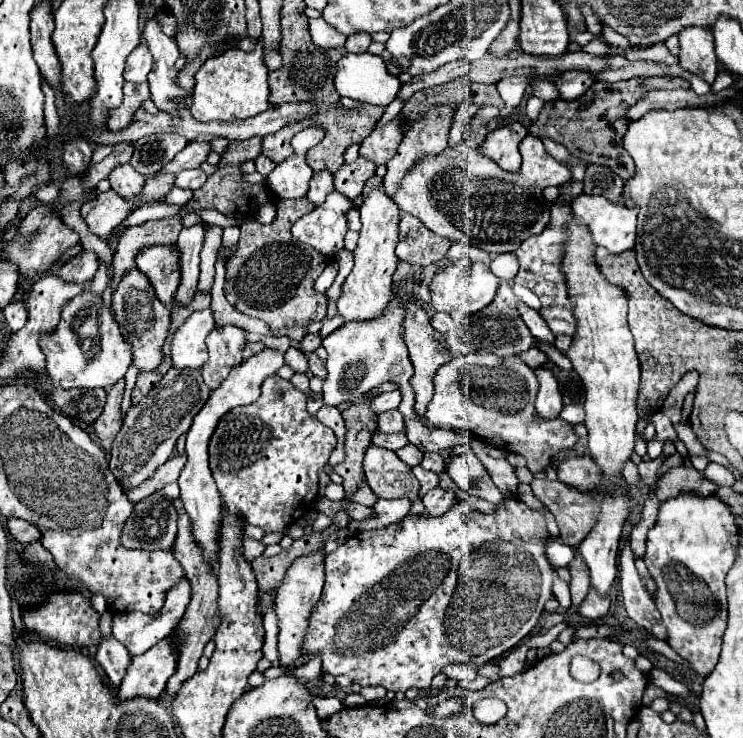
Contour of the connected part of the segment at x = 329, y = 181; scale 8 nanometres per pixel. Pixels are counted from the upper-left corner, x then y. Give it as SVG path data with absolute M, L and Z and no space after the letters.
M318 171L310 179L310 189L308 189L308 199L318 207L324 203L326 195L334 191L334 177L330 171Z

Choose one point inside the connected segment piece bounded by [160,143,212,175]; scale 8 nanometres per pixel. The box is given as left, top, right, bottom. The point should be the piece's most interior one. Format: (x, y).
(195, 154)

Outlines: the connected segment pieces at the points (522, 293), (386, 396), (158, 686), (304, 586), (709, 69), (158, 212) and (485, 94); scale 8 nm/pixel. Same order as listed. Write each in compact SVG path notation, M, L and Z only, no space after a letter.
M514 285L512 287L512 291L514 291L514 295L520 299L520 301L524 301L528 307L532 307L534 311L540 311L540 299L530 291L530 289L526 289L524 285Z
M392 391L392 393L380 393L374 397L374 411L376 413L384 413L384 411L390 411L390 409L398 409L402 401L402 393L400 391Z
M168 635L146 653L132 657L132 663L122 679L118 697L122 701L134 695L146 695L150 699L158 699L166 687L166 681L170 679L170 675L174 675L176 663L178 663L178 647L174 645L174 637Z
M318 549L314 553L308 553L304 557L298 557L288 567L284 581L278 587L278 599L276 599L276 613L278 613L278 625L280 625L278 653L280 653L280 659L286 665L302 657L302 639L304 639L304 633L306 633L308 615L310 615L314 603L320 599L322 589L324 589L324 579L326 579L324 561L326 561L324 549Z
M688 27L678 33L680 37L680 65L698 73L706 83L714 83L718 73L718 57L714 53L714 37L710 29Z
M155 203L145 205L128 216L115 230L128 229L148 220L162 219L177 215L185 205L168 205L166 203Z
M468 83L468 89L470 89L470 101L478 103L478 105L496 105L496 107L504 107L498 91L496 91L496 85L474 85L474 83Z

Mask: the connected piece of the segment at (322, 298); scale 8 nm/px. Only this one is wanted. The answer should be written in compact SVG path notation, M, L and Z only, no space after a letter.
M306 197L294 201L278 201L278 215L272 223L262 225L258 221L240 225L238 251L226 263L226 297L234 299L234 307L246 315L258 317L268 323L270 329L310 325L310 321L322 321L326 317L326 295L316 293L314 281L328 265L328 257L312 249L310 245L292 239L292 225L306 213L314 211Z

